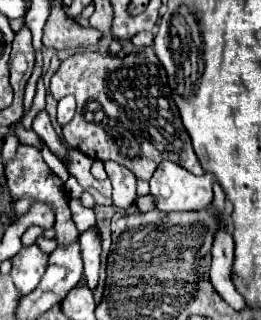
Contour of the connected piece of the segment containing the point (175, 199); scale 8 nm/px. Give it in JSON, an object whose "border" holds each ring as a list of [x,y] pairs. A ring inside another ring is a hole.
{"border":[[[166,160],[158,164],[150,178],[150,194],[162,212],[174,210],[200,210],[212,204],[212,174],[194,176],[186,168]]]}

